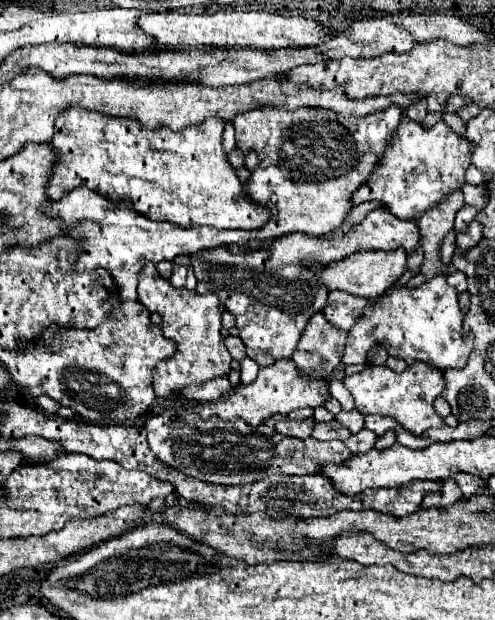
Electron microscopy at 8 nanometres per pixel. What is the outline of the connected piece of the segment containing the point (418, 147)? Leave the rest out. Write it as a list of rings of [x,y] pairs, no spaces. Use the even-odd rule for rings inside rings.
[[[404,117],[378,171],[370,175],[370,181],[366,181],[358,193],[354,193],[354,205],[362,201],[380,201],[400,219],[418,219],[428,209],[442,203],[450,193],[464,187],[464,175],[472,165],[474,149],[474,143],[454,133],[442,121],[432,129],[422,129],[420,123]]]

